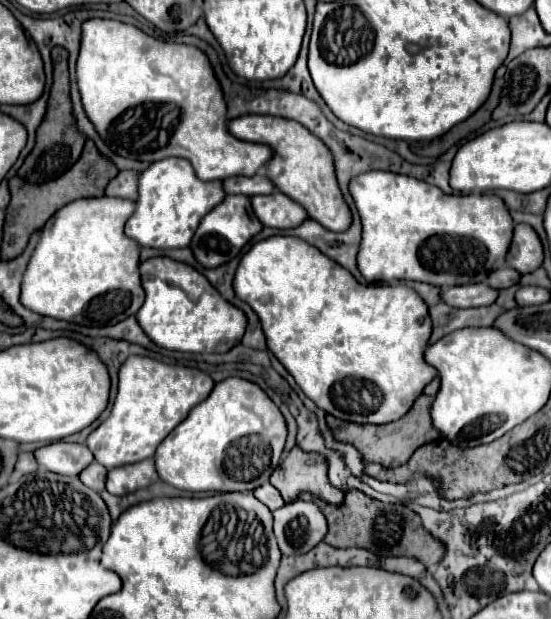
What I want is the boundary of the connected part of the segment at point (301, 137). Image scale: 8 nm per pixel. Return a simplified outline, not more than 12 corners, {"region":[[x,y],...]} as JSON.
{"region":[[239,116],[267,144],[265,176],[331,232],[351,224],[331,152],[299,122]]}

